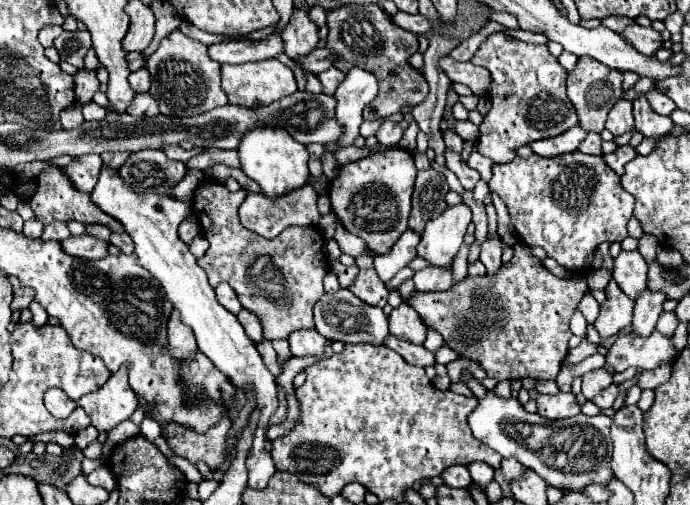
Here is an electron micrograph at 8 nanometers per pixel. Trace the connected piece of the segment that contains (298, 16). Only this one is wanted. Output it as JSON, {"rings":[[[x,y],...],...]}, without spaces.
{"rings":[[[295,6],[287,26],[281,30],[285,40],[285,54],[291,60],[299,60],[299,56],[309,54],[319,44],[319,28],[303,10],[303,6]]]}

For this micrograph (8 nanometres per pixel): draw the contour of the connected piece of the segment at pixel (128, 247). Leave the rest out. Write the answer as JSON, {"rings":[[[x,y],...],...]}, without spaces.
{"rings":[[[111,232],[111,234],[113,234],[109,238],[111,244],[121,248],[121,252],[125,252],[125,254],[133,254],[133,244],[131,244],[131,238],[127,234],[115,234],[115,232]]]}

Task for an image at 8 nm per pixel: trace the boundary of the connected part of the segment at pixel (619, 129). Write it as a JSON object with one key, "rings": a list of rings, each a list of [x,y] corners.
{"rings":[[[621,98],[621,100],[609,110],[609,116],[607,116],[605,128],[607,128],[613,136],[619,136],[619,134],[631,132],[631,130],[635,128],[633,112],[631,112],[631,102],[629,102],[629,100],[623,100],[623,98]]]}

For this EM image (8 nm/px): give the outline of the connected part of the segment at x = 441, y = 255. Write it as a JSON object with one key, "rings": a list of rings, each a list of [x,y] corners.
{"rings":[[[465,204],[447,206],[443,214],[427,222],[419,242],[419,256],[427,258],[431,266],[449,268],[451,260],[459,252],[459,246],[463,244],[463,236],[469,222],[471,222],[469,206]]]}

